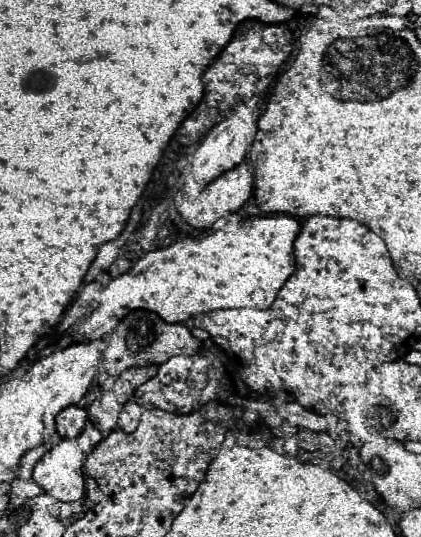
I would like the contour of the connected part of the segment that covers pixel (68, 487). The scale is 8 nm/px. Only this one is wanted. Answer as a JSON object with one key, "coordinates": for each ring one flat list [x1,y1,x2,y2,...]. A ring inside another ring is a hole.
{"coordinates":[[60,440,36,464,32,480,58,500,80,500,84,490,82,452,72,440]]}

